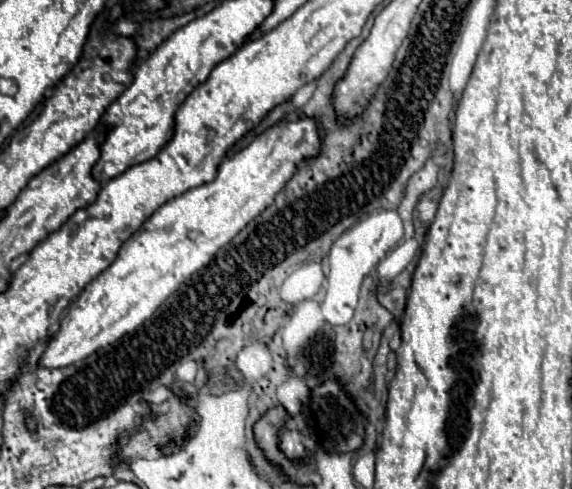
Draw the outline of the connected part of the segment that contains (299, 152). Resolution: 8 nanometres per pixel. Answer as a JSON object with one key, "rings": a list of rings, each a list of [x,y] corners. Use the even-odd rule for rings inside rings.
{"rings":[[[302,117],[290,123],[278,123],[258,135],[246,149],[222,161],[212,183],[188,189],[158,207],[142,223],[142,229],[122,243],[110,267],[82,289],[76,303],[70,305],[68,315],[60,321],[58,331],[48,341],[38,365],[68,367],[120,337],[134,333],[192,273],[206,267],[218,249],[230,243],[274,201],[276,193],[296,173],[304,157],[314,157],[316,153],[318,135],[314,119]],[[192,231],[200,235],[190,239]]]}

